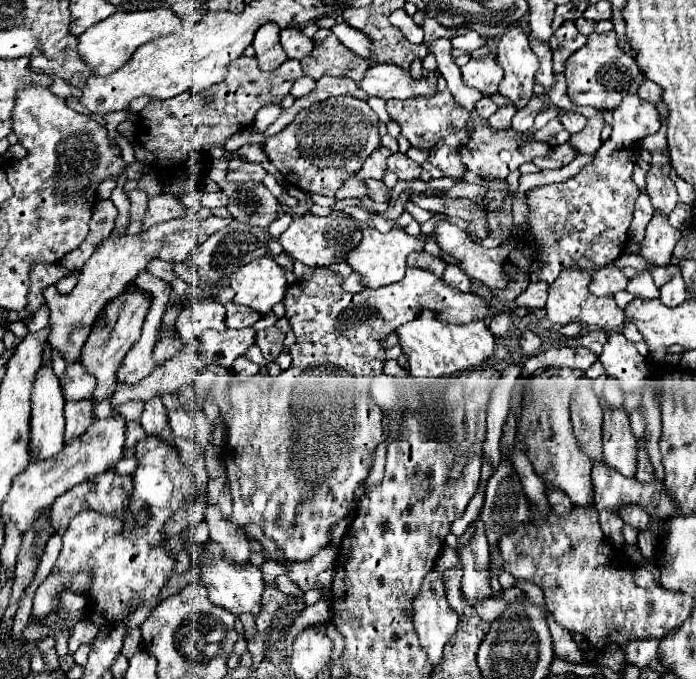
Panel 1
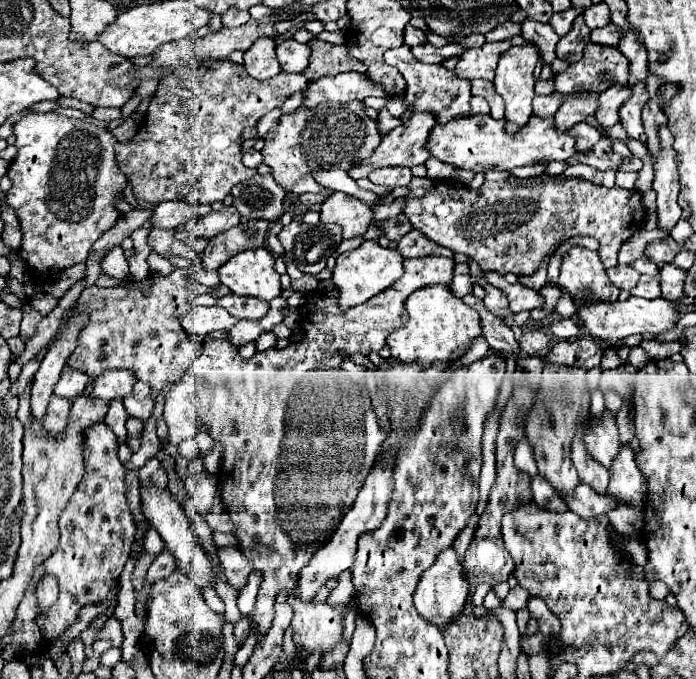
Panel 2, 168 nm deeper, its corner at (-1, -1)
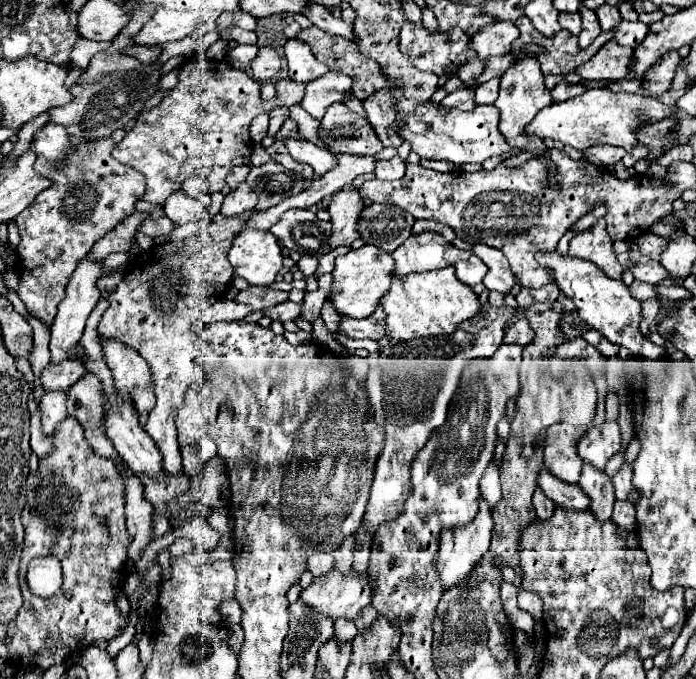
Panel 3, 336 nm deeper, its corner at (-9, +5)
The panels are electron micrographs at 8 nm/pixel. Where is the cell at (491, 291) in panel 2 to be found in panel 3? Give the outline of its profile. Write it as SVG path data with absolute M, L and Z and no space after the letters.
M455 239L453 245L459 247L459 249L471 251L473 255L477 255L477 257L489 267L489 273L487 273L485 279L483 279L483 285L485 285L489 291L499 291L499 293L503 293L503 295L511 293L511 289L513 289L513 285L515 285L515 277L513 277L513 273L511 273L511 269L509 269L507 259L501 255L501 251L497 251L497 249L493 249L493 247L487 247L487 245L481 245L481 243L471 245L471 243L465 243L465 241L461 241L461 239Z

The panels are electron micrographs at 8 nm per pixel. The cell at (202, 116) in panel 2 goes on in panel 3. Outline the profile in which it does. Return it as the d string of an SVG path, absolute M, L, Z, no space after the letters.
M193 57L185 61L179 69L179 83L161 99L161 103L149 111L137 115L135 127L119 141L113 149L113 157L123 165L133 167L139 171L145 181L145 195L141 199L151 203L165 203L173 191L179 191L187 177L199 175L207 181L209 191L217 193L225 187L225 177L229 169L235 165L251 165L251 137L249 137L249 123L253 117L261 113L269 113L273 107L285 105L291 107L303 99L303 87L307 83L295 83L293 79L279 79L275 83L277 95L271 101L263 101L259 95L259 81L249 77L247 73L231 67L227 61L215 61L207 57Z

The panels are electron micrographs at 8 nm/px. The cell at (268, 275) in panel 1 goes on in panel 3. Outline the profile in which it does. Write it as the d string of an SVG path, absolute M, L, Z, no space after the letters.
M245 229L235 239L227 253L233 271L237 277L245 279L249 285L273 285L277 273L283 269L283 255L281 247L271 231L257 231L257 229Z

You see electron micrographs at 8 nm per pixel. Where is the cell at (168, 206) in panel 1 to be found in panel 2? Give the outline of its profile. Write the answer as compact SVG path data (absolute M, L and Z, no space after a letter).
M163 201L153 211L153 227L177 229L195 219L195 207L187 201Z

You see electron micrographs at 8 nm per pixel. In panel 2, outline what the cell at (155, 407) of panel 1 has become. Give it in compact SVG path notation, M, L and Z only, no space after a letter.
M135 381L133 391L123 399L123 407L131 417L139 417L141 421L147 421L155 407L151 387L143 381Z

